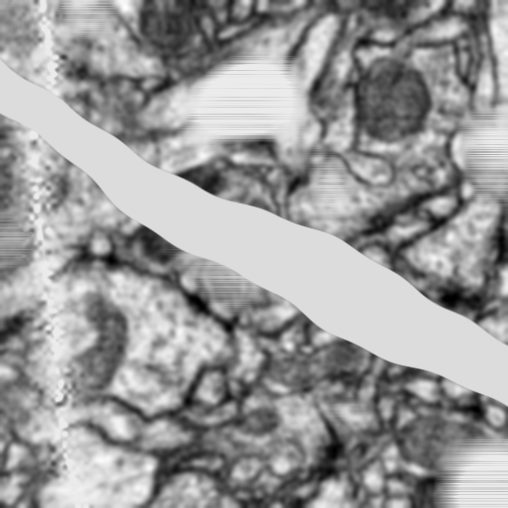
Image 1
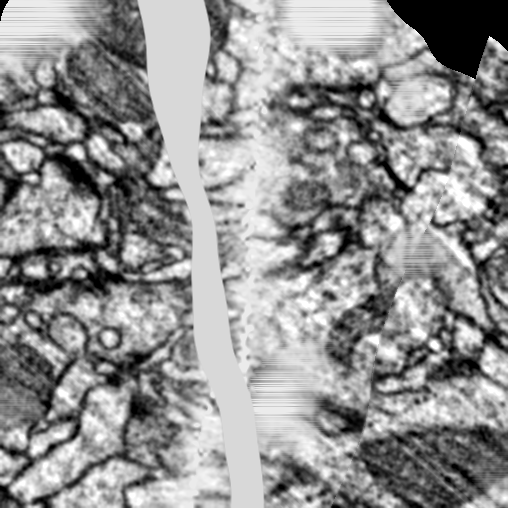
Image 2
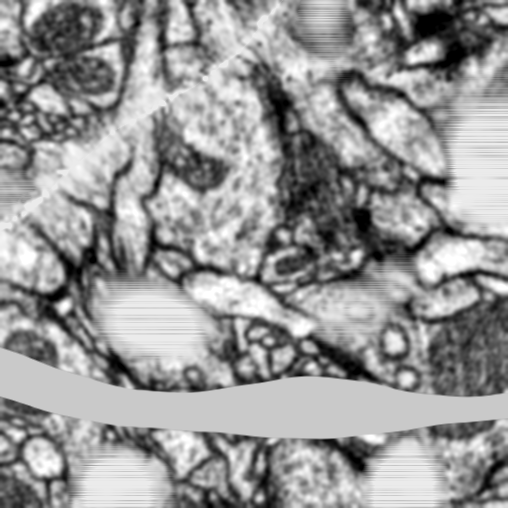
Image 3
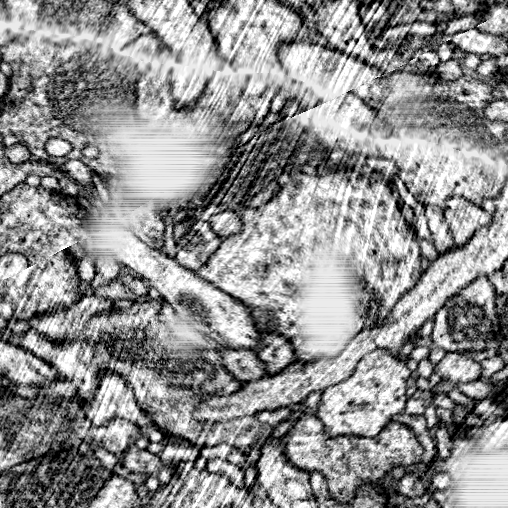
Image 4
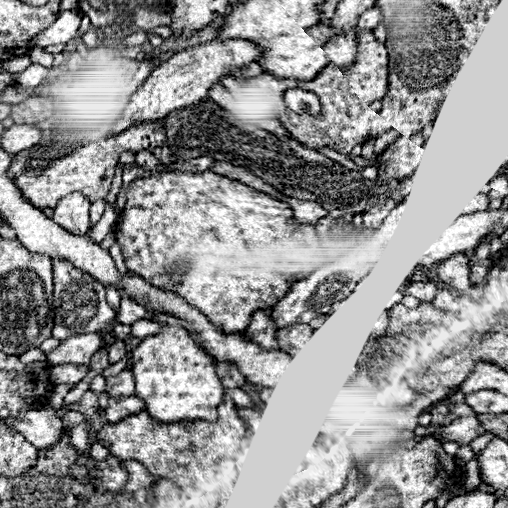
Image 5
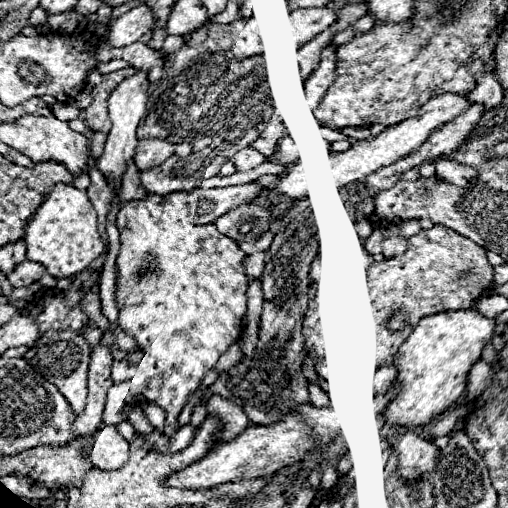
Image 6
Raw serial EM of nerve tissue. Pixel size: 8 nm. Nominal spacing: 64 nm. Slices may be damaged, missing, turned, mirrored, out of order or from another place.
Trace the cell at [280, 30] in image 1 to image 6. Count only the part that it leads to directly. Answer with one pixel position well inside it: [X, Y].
[442, 353]

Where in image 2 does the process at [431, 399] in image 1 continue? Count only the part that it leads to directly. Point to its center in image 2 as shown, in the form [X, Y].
[99, 151]

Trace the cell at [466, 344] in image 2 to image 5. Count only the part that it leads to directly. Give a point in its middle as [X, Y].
[96, 210]

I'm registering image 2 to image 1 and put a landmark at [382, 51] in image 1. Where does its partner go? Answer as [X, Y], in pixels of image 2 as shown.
[0, 434]

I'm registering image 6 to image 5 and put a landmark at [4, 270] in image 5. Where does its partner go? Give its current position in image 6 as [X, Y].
[34, 431]

